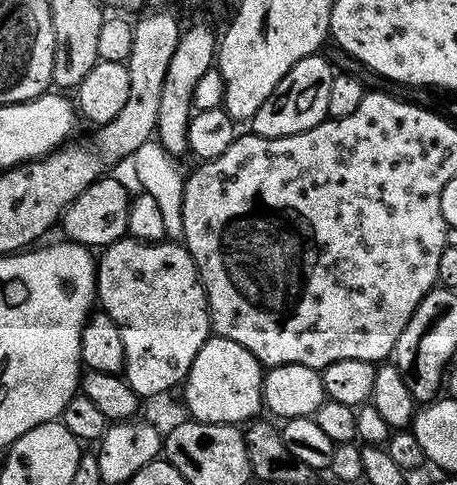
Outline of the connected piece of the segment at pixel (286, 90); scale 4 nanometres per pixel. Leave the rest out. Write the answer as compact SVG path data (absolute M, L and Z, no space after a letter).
M321 53L309 54L297 62L289 72L276 84L272 96L260 104L252 119L253 133L265 138L292 136L325 122L328 117L328 92L332 89L335 76L334 67L330 66Z

